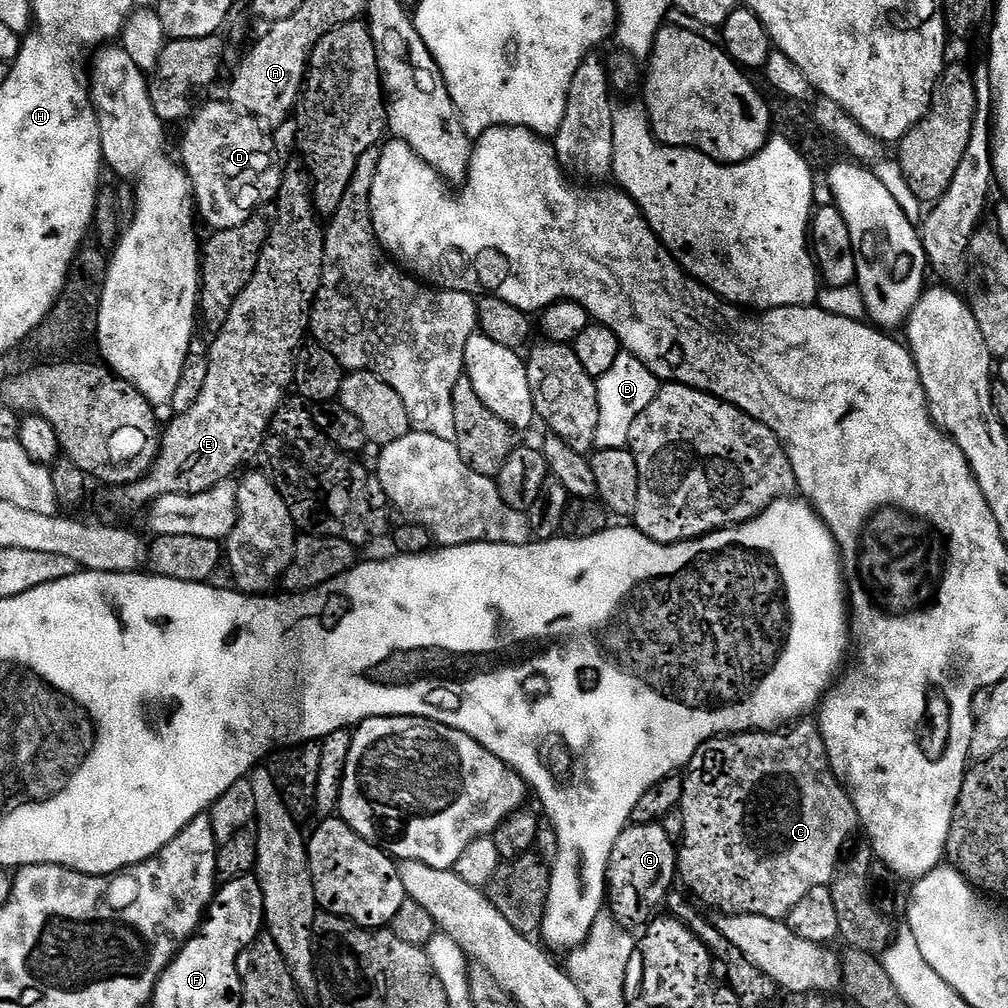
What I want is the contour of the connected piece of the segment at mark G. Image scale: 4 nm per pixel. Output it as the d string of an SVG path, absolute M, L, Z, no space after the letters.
M660 822L629 823L620 833L618 842L614 842L608 863L606 896L610 901L612 916L624 926L633 926L632 924L638 923L643 916L651 917L656 912L655 908L667 898L672 883L677 883L678 848L675 843L672 845L664 826Z

